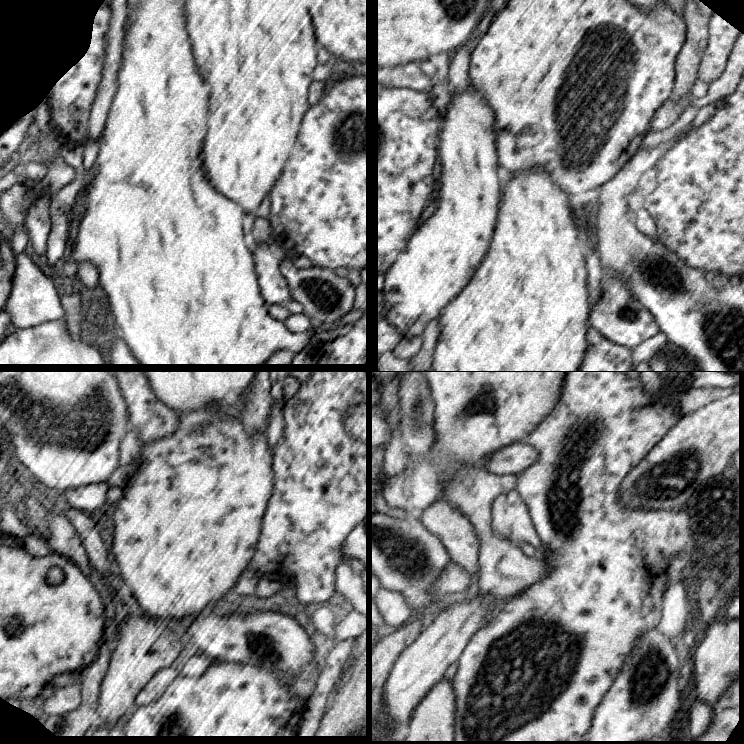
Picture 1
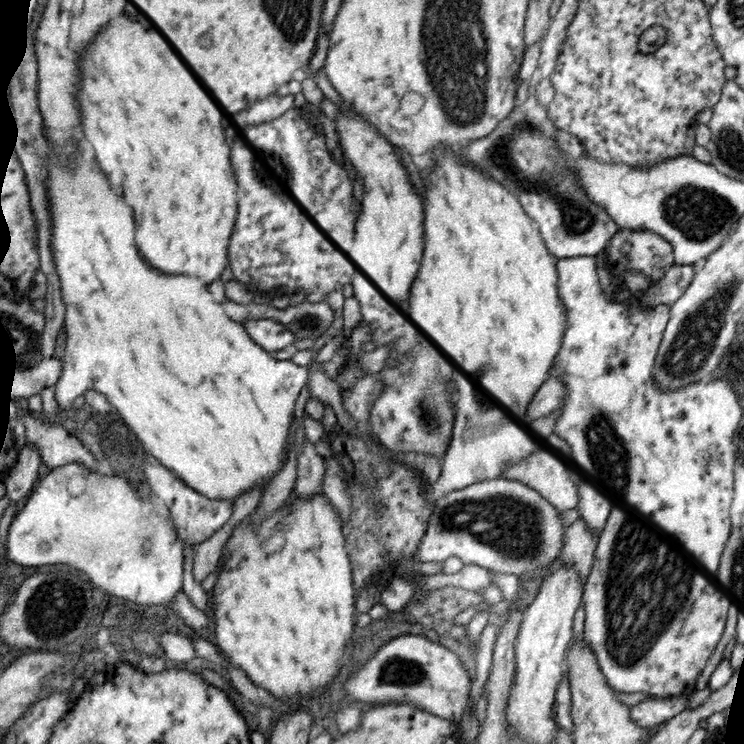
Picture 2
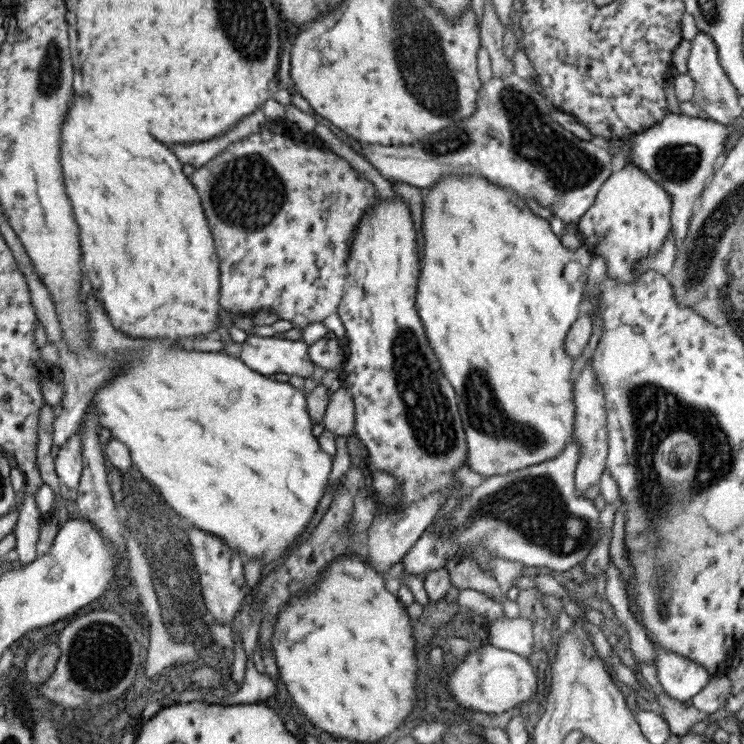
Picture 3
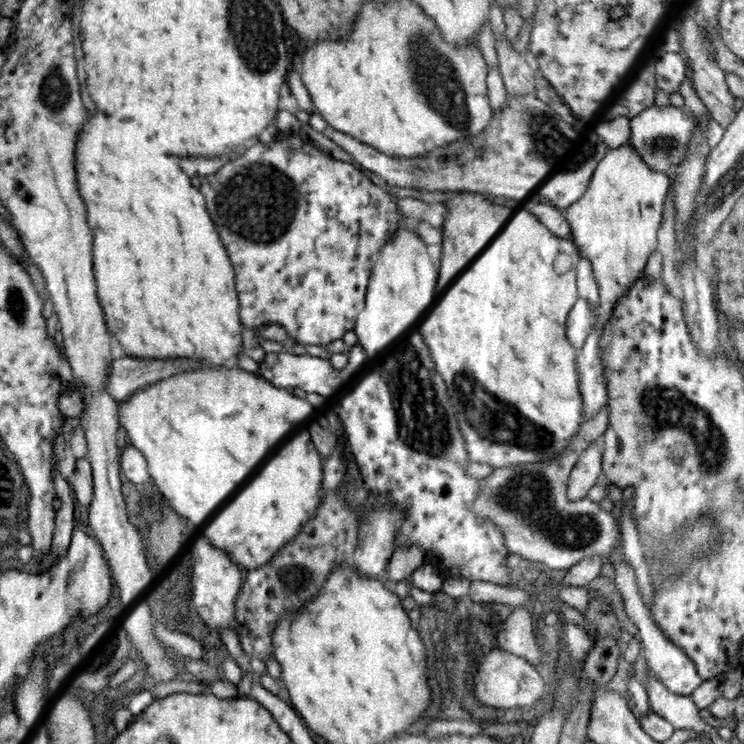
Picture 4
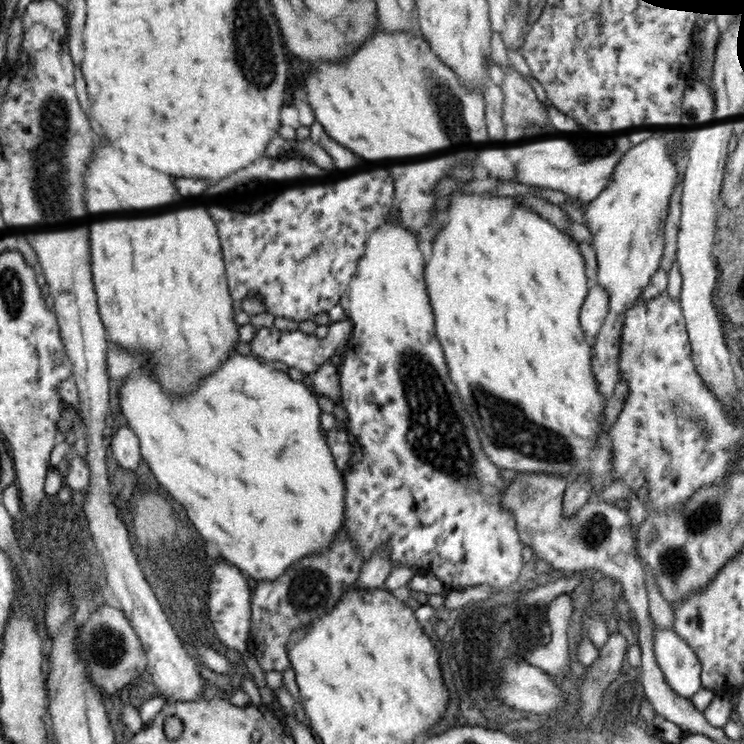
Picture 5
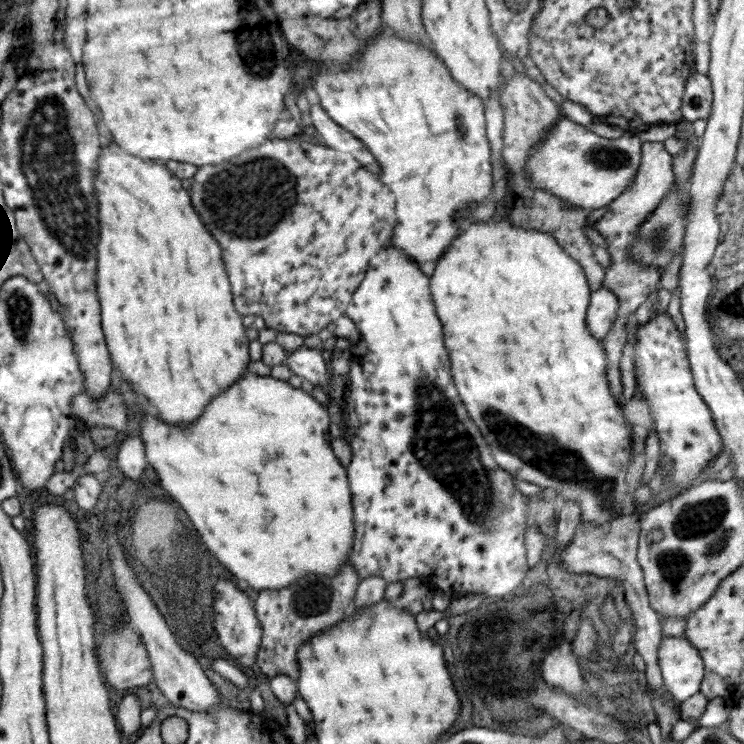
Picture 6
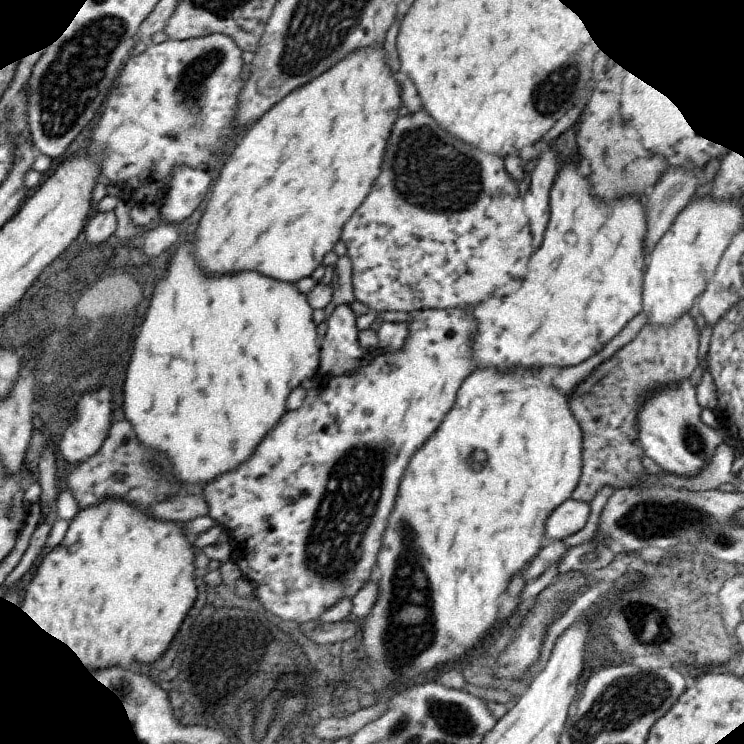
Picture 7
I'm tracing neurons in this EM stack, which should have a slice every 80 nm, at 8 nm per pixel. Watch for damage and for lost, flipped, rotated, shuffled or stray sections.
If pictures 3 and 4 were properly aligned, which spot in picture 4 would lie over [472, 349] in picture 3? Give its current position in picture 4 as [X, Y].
[461, 339]

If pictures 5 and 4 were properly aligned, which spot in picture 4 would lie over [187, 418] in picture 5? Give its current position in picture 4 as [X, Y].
[200, 438]

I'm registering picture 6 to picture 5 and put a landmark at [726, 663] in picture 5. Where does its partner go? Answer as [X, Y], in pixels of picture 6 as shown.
[726, 664]

